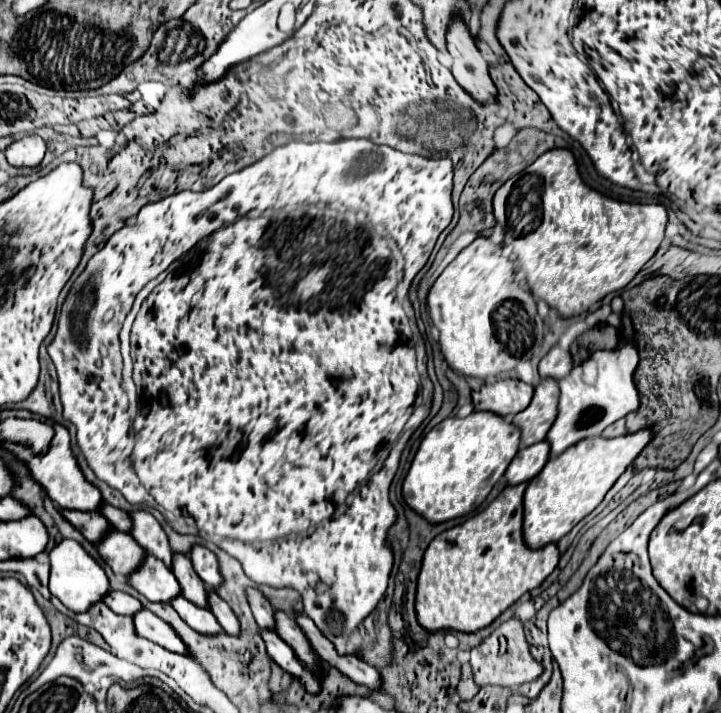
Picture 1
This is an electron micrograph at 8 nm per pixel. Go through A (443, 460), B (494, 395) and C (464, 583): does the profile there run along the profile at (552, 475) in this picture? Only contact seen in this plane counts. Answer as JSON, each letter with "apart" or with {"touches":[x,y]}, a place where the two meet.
{"A":"apart","B":"apart","C":{"touches":[522,525]}}

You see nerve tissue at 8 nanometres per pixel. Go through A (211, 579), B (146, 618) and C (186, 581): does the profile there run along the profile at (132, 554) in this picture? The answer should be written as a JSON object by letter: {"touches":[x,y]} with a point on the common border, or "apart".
{"A":"apart","B":"apart","C":"apart"}

